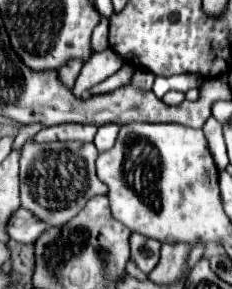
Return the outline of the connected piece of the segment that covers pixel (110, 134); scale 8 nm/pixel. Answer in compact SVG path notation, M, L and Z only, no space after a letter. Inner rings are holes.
M109 123L109 125L99 127L99 131L95 135L95 147L99 149L99 153L103 153L103 151L107 151L107 149L111 149L115 145L117 133L119 133L119 125Z

